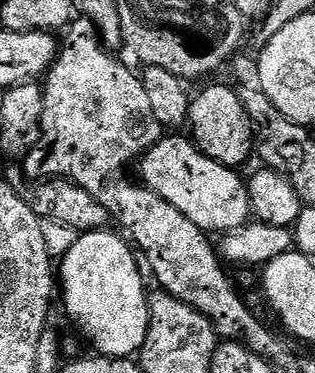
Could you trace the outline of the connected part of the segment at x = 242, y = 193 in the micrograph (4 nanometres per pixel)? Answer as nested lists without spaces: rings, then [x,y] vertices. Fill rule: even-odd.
[[[169,134],[145,153],[139,161],[140,181],[157,192],[179,214],[191,218],[207,234],[228,234],[250,223],[249,186],[246,177],[235,168],[215,162],[185,134]]]

